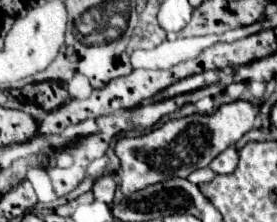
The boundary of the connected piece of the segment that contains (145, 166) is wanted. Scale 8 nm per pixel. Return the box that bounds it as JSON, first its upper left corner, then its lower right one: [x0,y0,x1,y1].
[114,101,258,197]

